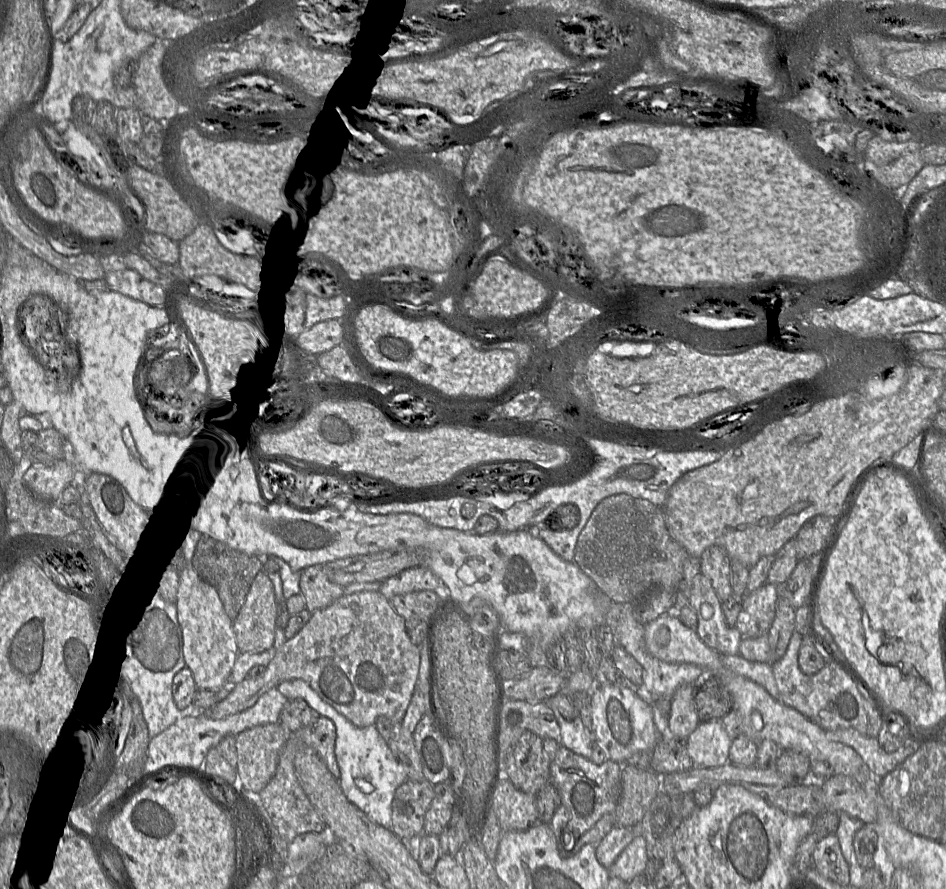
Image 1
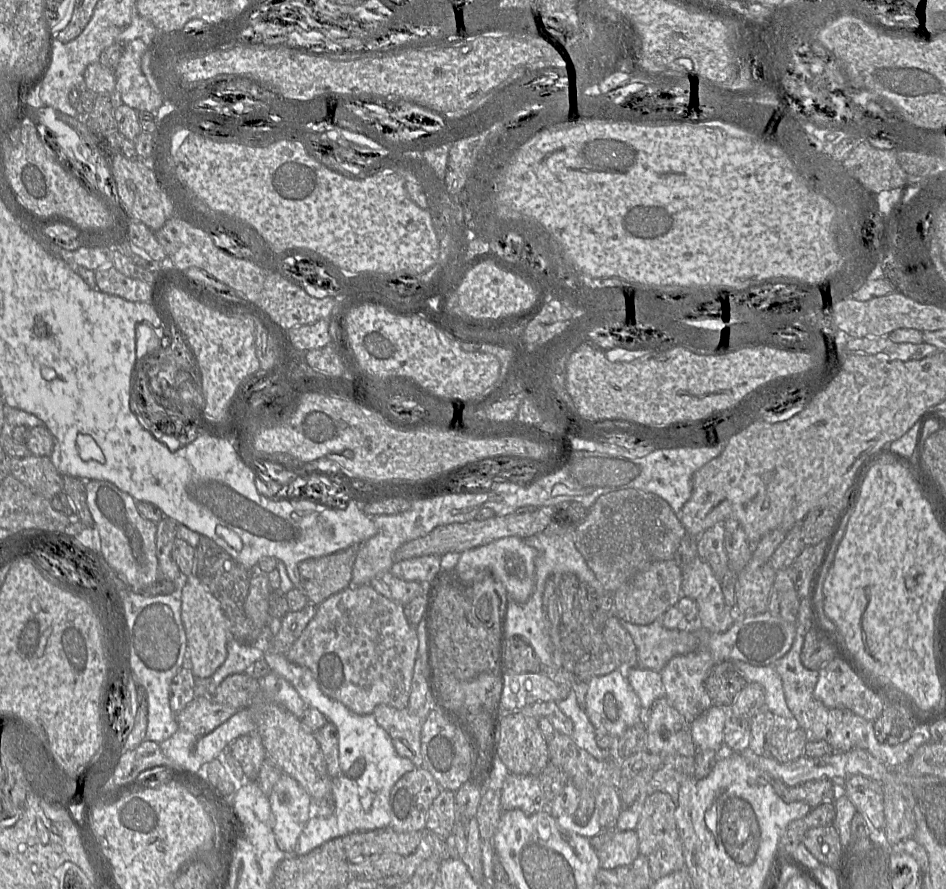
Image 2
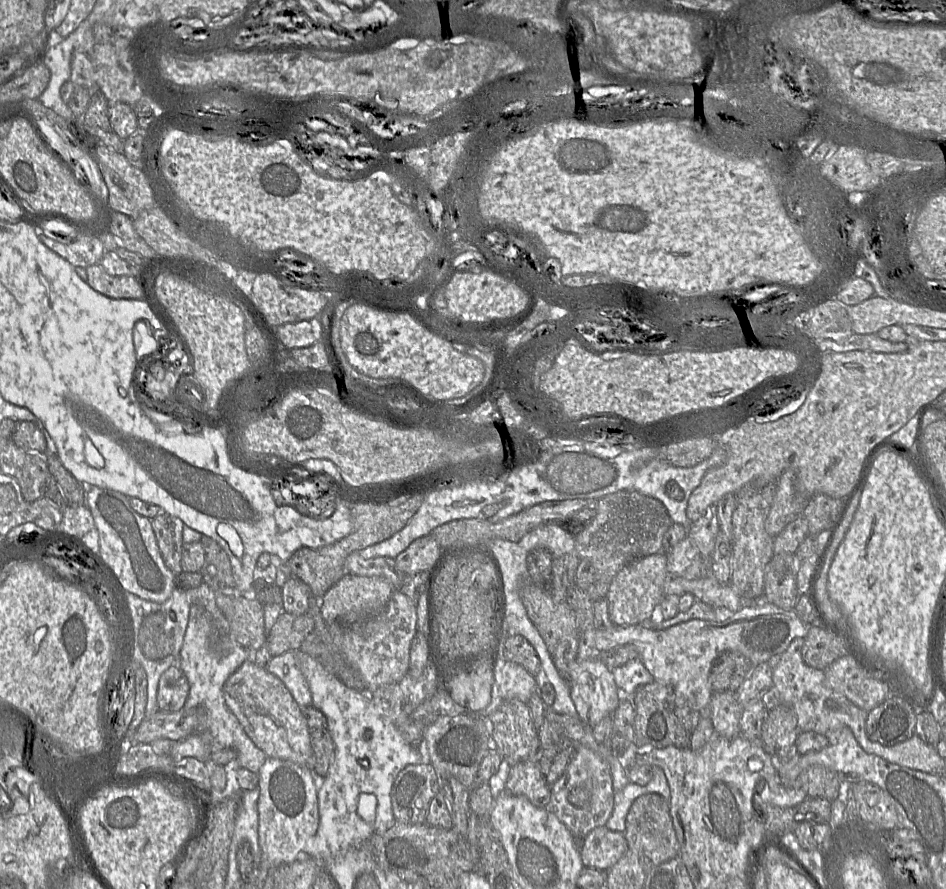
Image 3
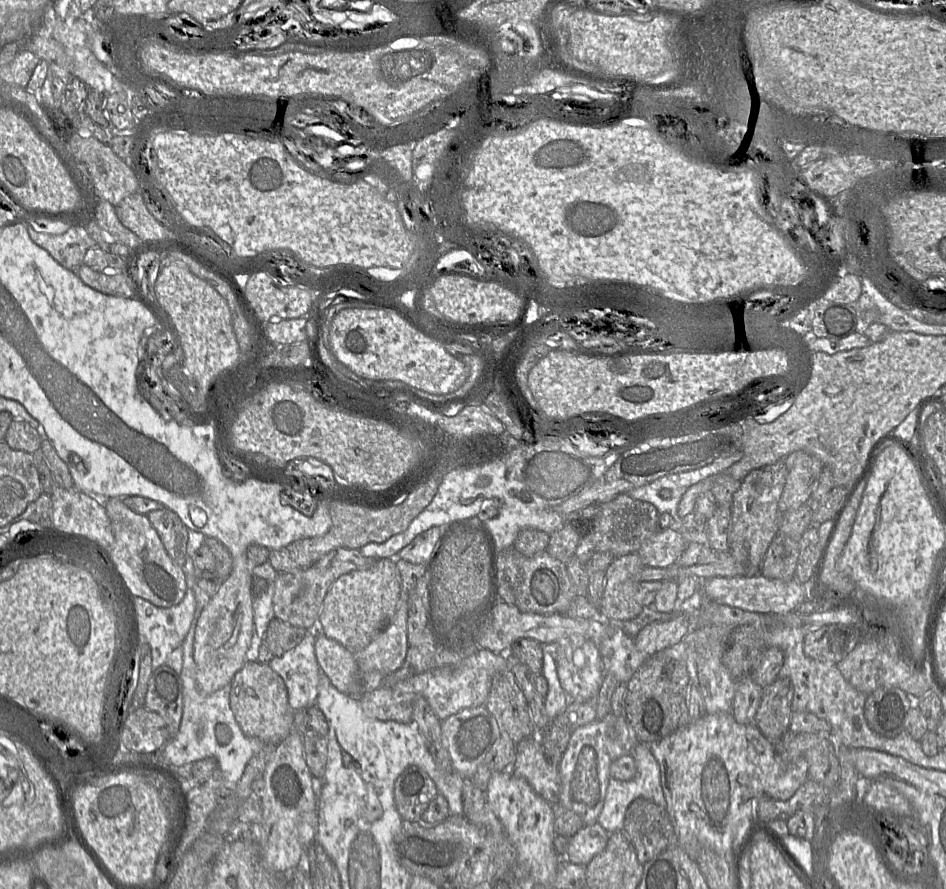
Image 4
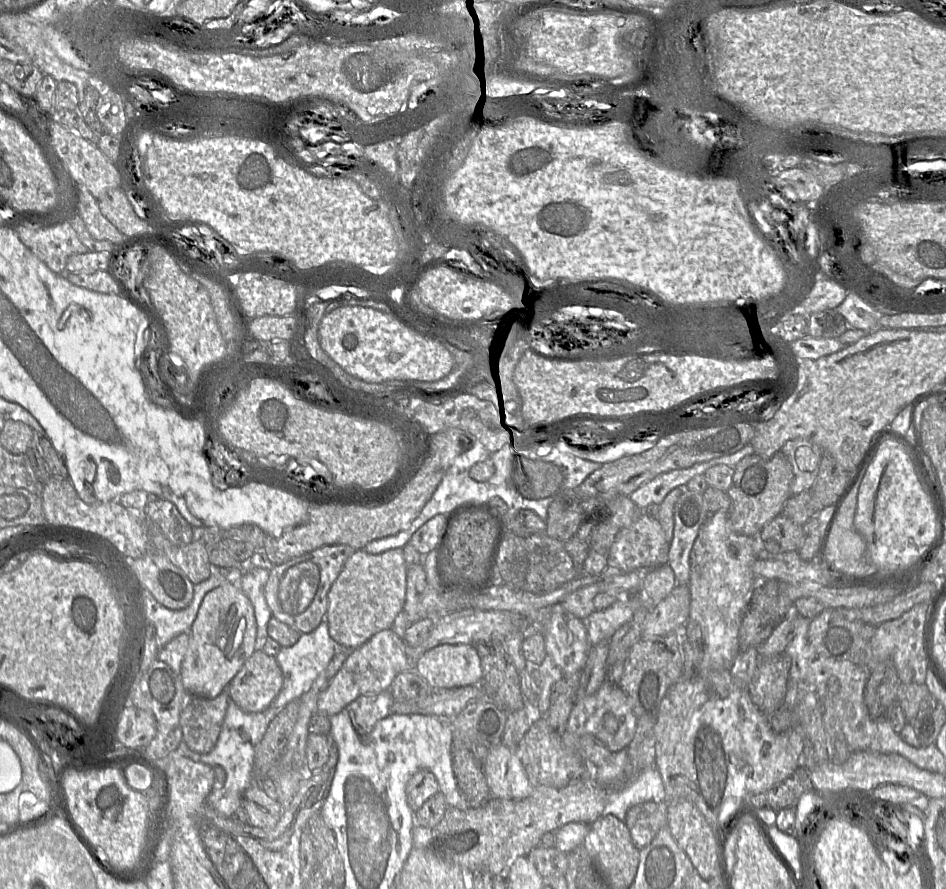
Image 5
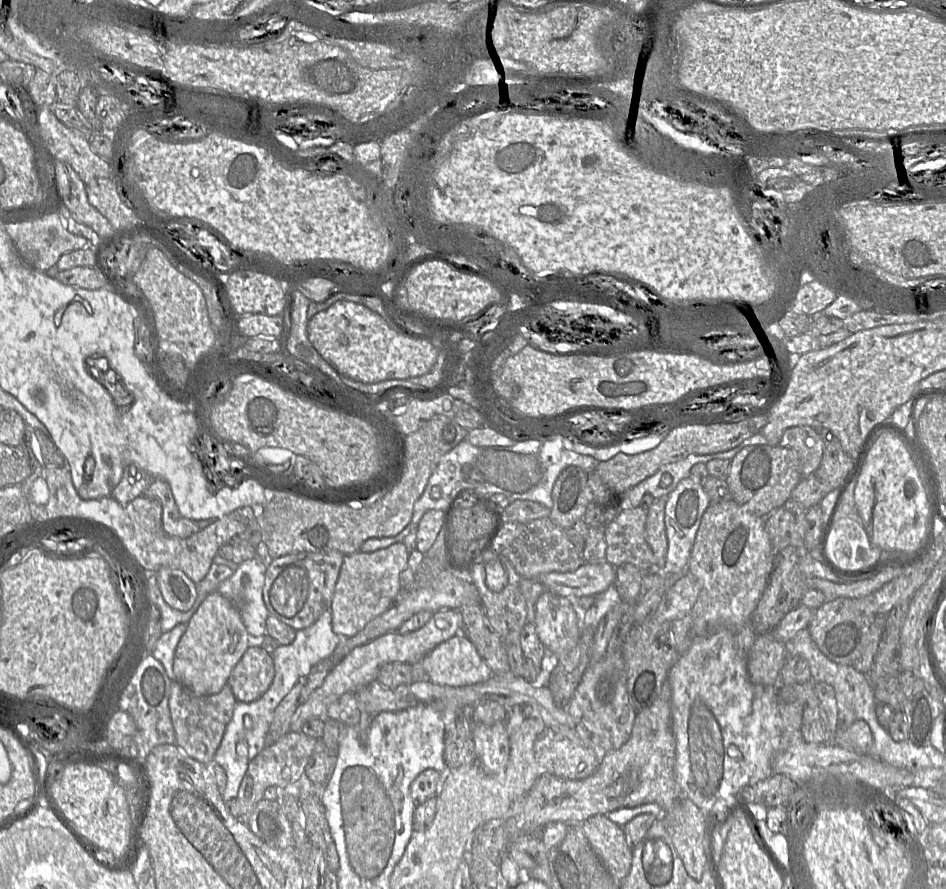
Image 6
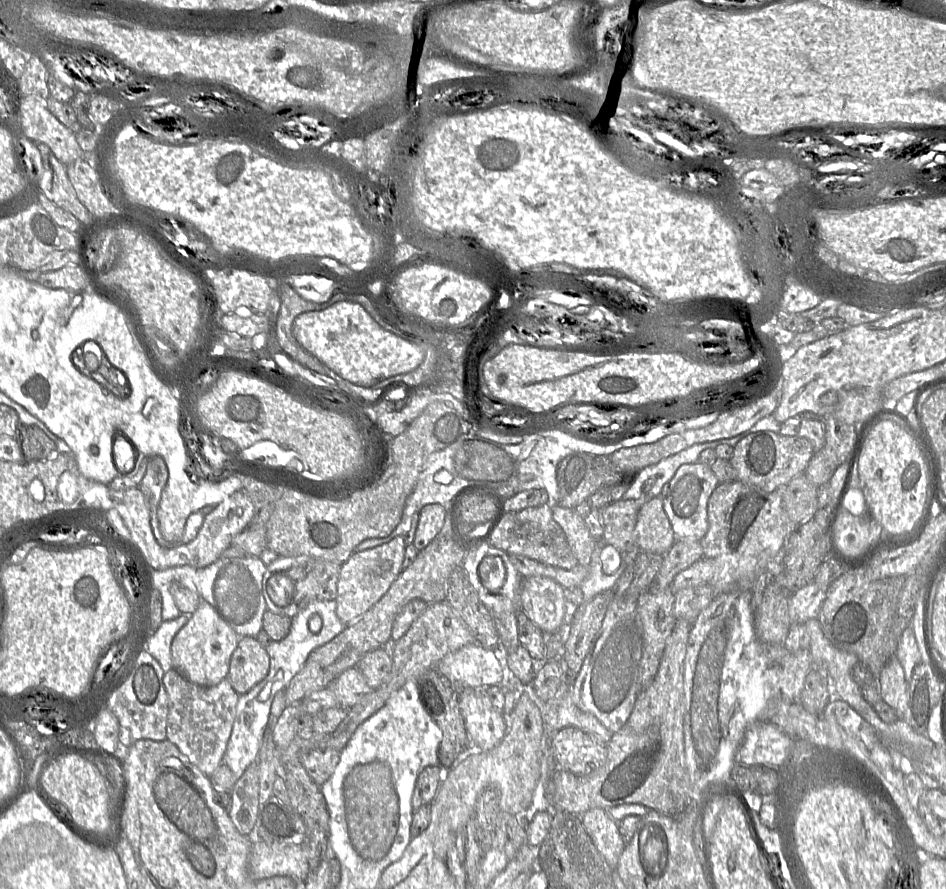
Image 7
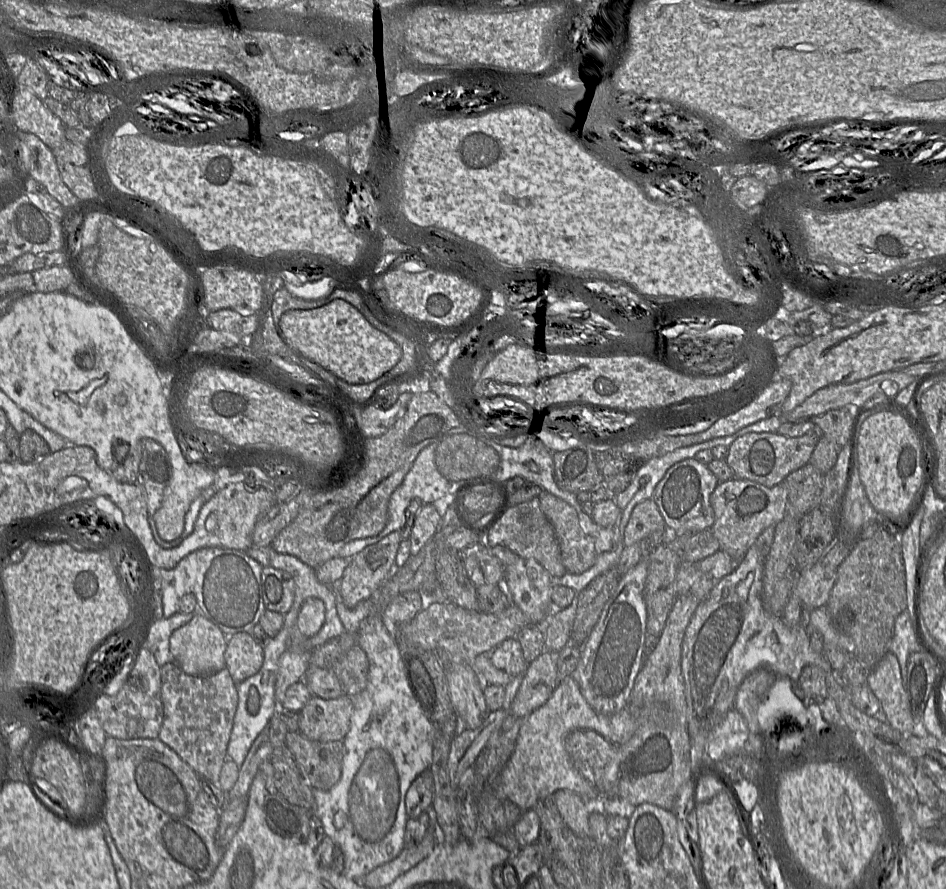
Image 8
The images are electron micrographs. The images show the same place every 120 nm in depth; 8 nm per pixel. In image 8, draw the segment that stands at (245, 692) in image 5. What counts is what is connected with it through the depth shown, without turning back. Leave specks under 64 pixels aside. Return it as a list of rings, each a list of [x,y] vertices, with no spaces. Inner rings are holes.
[[[238,632],[228,637],[225,664],[236,684],[258,673],[263,665],[263,645],[251,633]]]

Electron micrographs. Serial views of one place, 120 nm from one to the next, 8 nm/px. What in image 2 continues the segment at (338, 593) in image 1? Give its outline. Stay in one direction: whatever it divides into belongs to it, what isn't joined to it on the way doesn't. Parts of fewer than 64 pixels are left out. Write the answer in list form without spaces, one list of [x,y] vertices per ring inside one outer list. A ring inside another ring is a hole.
[[[360,544],[298,564],[298,573],[309,604],[319,605],[351,584],[354,560]]]

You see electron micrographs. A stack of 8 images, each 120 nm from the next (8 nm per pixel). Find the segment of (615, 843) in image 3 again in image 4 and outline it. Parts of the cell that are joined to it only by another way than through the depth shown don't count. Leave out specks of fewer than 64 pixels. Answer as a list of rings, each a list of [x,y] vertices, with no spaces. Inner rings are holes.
[[[597,822],[585,825],[570,837],[564,857],[571,863],[586,866],[605,849],[609,835]]]

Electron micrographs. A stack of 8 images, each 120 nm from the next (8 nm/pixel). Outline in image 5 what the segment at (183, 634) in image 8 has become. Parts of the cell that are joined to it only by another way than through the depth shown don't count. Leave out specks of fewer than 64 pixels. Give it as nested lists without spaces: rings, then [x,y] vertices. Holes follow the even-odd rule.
[[[227,582],[209,591],[188,632],[188,648],[180,670],[186,692],[214,699],[226,690],[232,678],[255,651],[256,630],[253,605],[239,585]]]

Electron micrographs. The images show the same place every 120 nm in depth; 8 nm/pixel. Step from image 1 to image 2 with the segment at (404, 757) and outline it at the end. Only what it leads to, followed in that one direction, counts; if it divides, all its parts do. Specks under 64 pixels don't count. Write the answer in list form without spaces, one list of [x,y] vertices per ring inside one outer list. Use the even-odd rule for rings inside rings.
[[[431,702],[426,703],[418,712],[411,713],[407,708],[379,704],[372,713],[376,722],[389,734],[396,752],[411,760],[416,768],[423,766],[421,731],[433,707]]]

